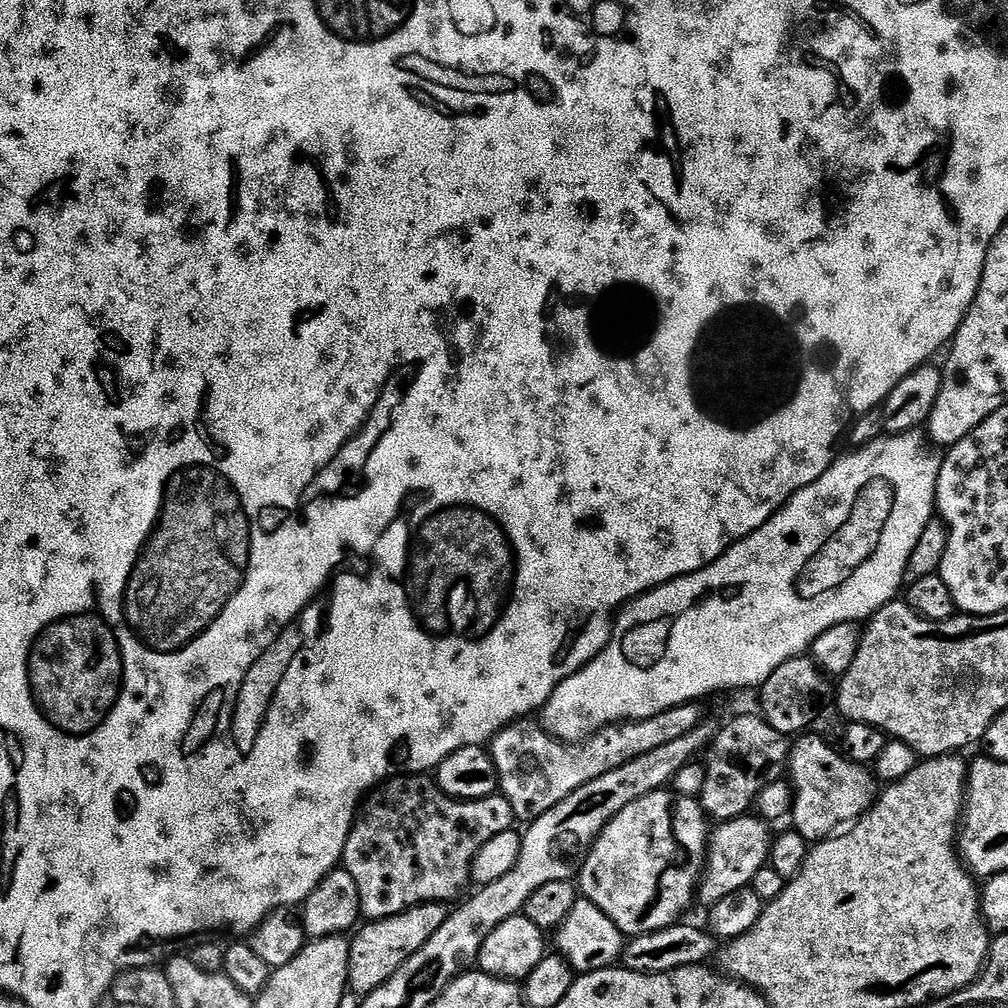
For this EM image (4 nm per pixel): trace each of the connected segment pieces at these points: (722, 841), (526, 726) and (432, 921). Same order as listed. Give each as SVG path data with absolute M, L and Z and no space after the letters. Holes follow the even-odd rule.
M745 814L737 820L725 820L717 823L711 829L710 839L708 841L708 850L706 853L706 867L702 872L702 879L698 885L699 899L704 899L708 906L718 903L726 894L737 892L740 888L749 887L752 879L760 872L760 867L769 863L772 854L772 842L774 832L767 820L761 819L756 814Z
M521 718L497 732L490 741L490 755L496 767L499 795L504 796L506 802L510 802L512 815L517 821L520 819L531 822L540 816L540 792L556 792L556 800L569 798L578 788L576 784L572 784L572 788L564 784L568 776L572 776L572 780L580 776L582 787L590 782L588 776L596 779L596 772L606 774L604 768L614 771L612 764L620 767L620 760L628 756L628 736L608 736L608 732L604 732L604 736L585 739L579 746L569 746L551 736L547 728L537 721L536 725L534 721L532 718ZM620 744L624 744L624 748L620 748Z
M429 902L416 904L413 908L399 912L397 916L387 916L384 920L365 923L363 925L365 928L361 927L350 940L348 949L349 989L353 993L356 991L357 997L360 998L378 990L403 963L406 963L416 951L420 951L430 936L443 926L449 913L449 909L443 903Z

